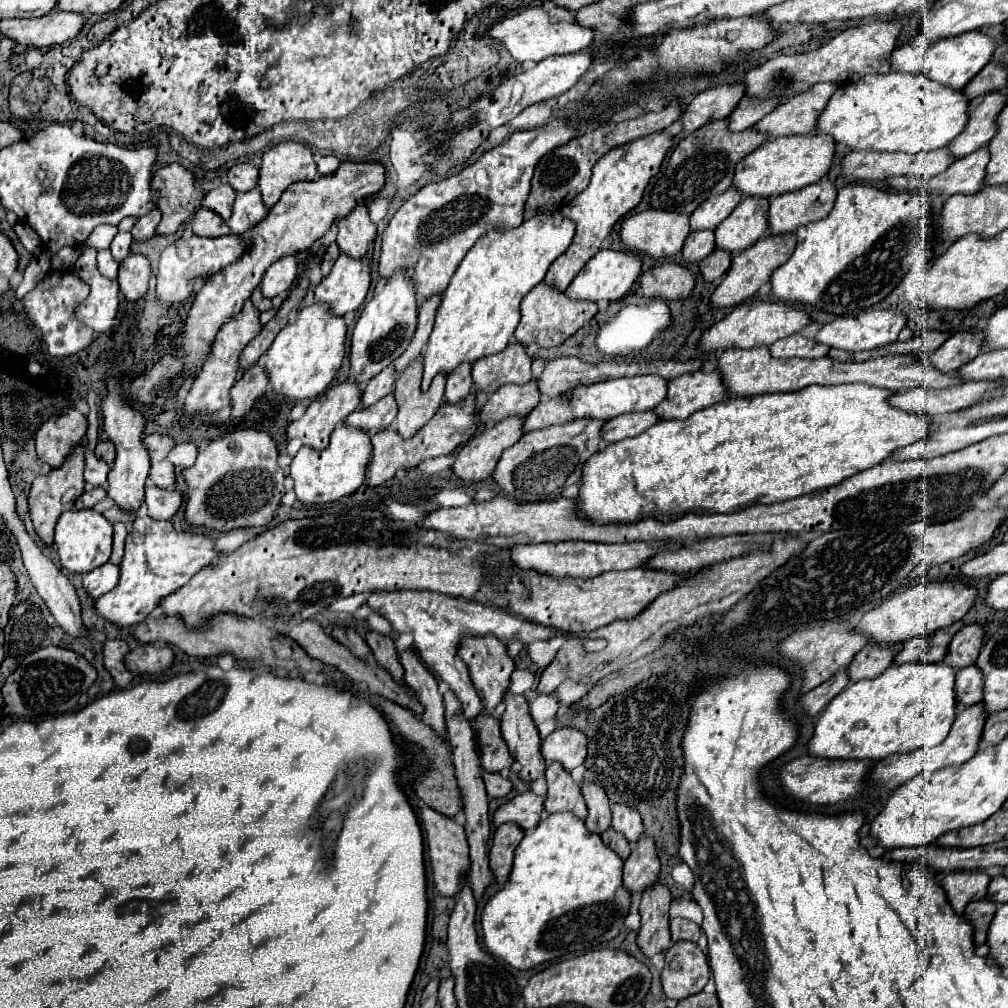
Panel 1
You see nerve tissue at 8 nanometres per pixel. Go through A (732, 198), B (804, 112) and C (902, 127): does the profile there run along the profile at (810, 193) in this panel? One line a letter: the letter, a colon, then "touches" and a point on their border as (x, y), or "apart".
A: apart
B: apart
C: apart

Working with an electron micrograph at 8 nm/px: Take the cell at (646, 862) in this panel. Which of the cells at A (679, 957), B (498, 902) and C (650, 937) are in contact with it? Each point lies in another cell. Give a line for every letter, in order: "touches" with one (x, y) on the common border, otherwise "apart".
A: apart
B: touches (622, 879)
C: touches (649, 886)

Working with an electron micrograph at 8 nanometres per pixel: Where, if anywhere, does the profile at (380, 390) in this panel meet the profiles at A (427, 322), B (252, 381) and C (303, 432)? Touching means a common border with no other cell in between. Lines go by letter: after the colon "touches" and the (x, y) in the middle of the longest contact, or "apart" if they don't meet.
A: touches (395, 368)
B: apart
C: touches (361, 395)

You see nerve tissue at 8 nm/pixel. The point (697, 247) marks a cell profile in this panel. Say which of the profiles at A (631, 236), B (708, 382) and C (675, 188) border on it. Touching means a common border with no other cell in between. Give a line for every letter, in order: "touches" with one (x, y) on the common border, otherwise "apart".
A: touches (685, 241)
B: apart
C: apart

